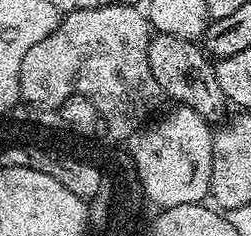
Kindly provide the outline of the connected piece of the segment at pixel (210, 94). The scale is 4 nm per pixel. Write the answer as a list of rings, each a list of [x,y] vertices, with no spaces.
[[[157,33],[149,43],[149,62],[151,75],[155,75],[155,83],[159,83],[168,100],[170,97],[178,106],[194,109],[208,123],[220,122],[226,116],[227,102],[217,82],[214,62],[197,41],[184,41],[175,35]]]

